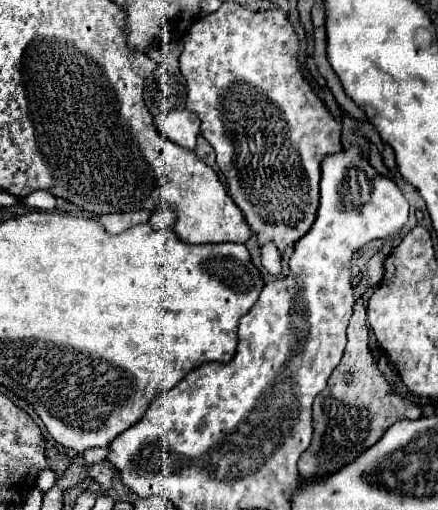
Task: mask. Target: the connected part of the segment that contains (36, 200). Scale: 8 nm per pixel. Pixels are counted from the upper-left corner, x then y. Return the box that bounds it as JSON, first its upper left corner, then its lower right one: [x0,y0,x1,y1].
[23,190,55,210]

